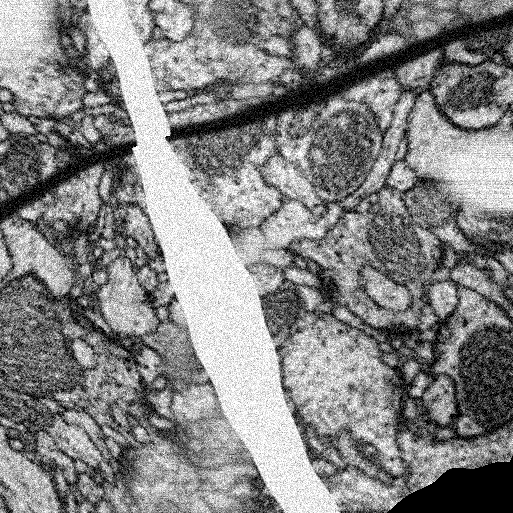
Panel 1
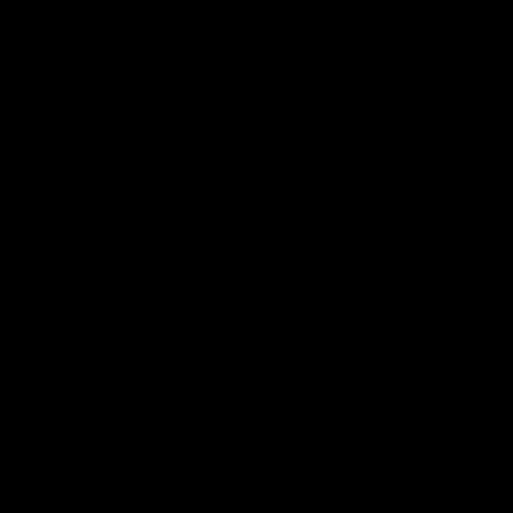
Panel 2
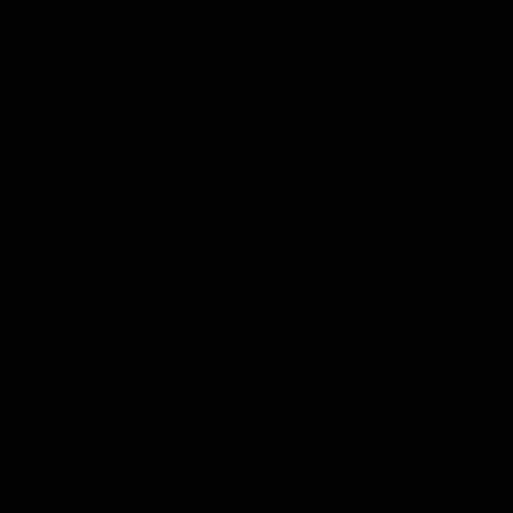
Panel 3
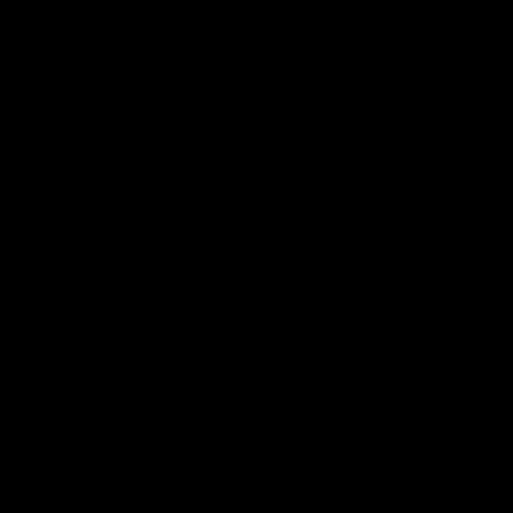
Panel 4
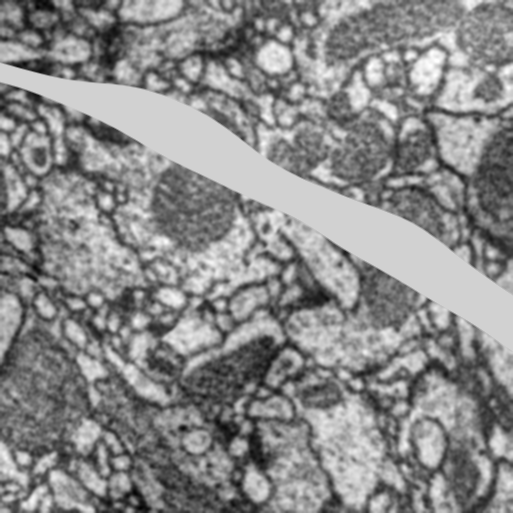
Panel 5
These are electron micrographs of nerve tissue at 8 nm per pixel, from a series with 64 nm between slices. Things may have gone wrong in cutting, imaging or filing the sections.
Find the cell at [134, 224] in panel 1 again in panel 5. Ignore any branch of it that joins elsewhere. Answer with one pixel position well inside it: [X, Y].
[166, 273]

